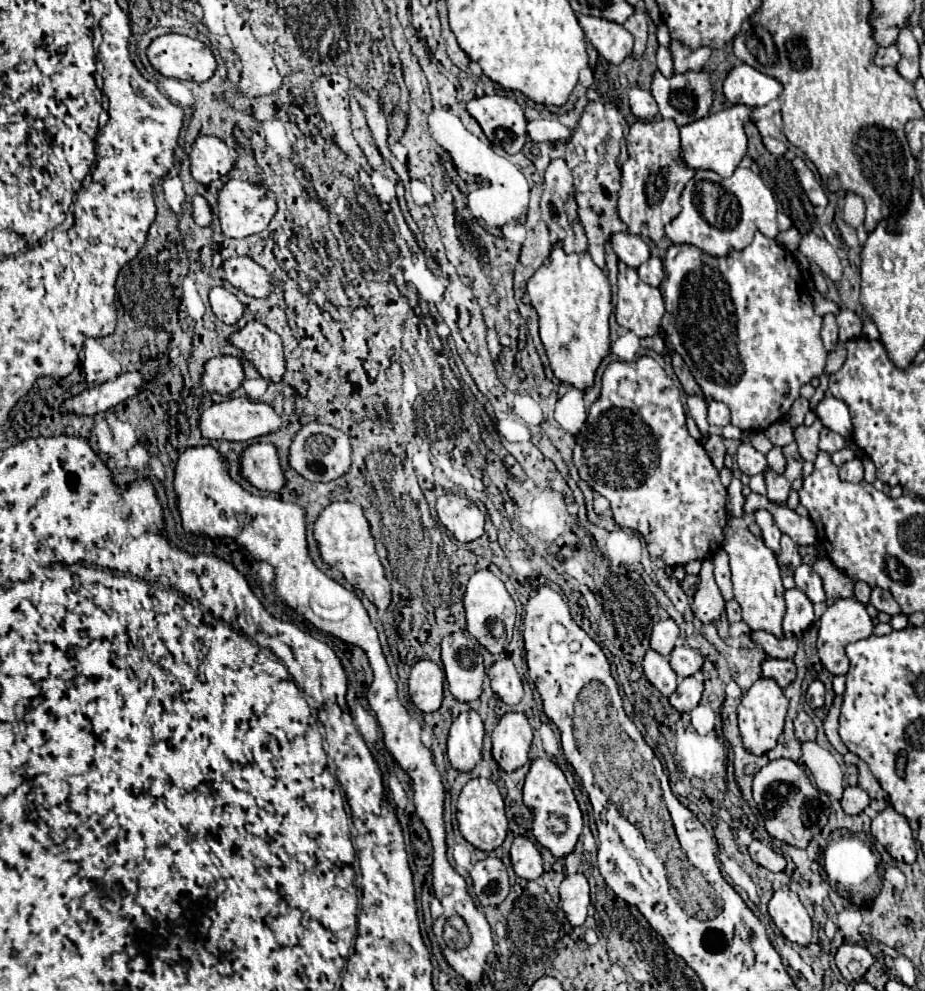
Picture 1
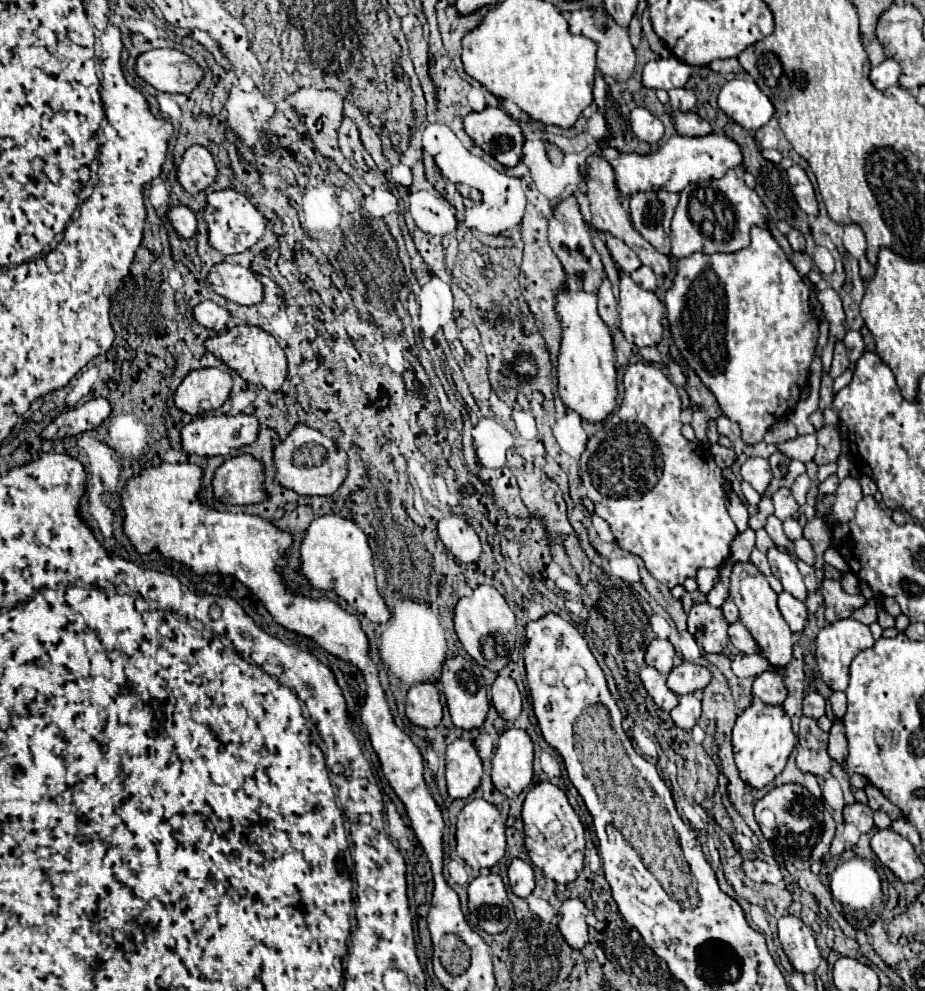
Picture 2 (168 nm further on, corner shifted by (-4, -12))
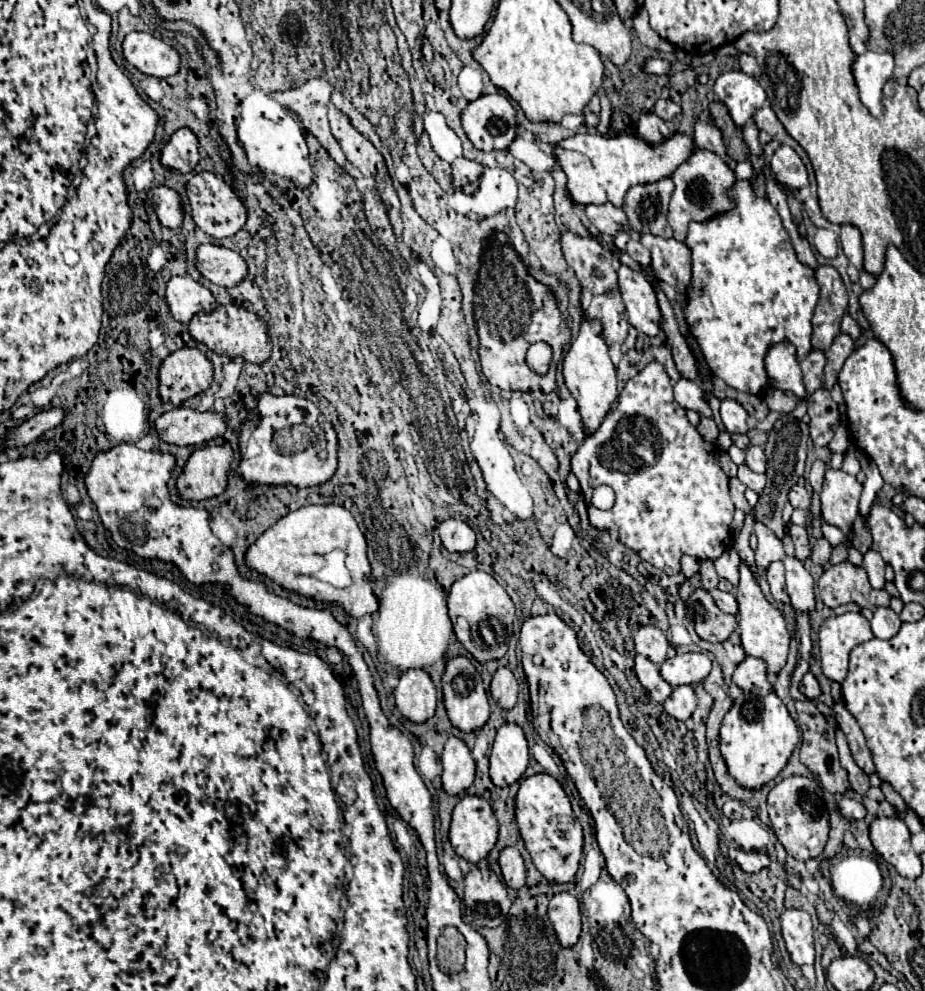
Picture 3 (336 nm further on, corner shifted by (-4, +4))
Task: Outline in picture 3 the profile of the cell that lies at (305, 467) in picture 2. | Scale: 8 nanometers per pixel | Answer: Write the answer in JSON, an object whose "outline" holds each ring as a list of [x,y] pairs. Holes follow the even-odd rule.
{"outline":[[[263,394],[255,412],[245,420],[239,442],[241,462],[237,472],[247,482],[293,484],[307,488],[327,482],[337,470],[337,434],[317,406],[305,398]],[[277,432],[279,444],[273,444],[273,434],[277,442]]]}

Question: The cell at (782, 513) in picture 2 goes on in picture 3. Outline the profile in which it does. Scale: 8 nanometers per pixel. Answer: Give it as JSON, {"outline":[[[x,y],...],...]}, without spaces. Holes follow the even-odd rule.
{"outline":[[[795,484],[791,488],[791,492],[787,494],[787,500],[791,502],[793,508],[805,508],[805,510],[809,508],[809,492],[799,484]]]}

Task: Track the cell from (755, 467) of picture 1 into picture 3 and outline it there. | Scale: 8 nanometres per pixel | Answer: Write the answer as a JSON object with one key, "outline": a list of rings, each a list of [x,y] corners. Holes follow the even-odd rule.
{"outline":[[[749,446],[745,452],[747,452],[747,460],[745,460],[745,464],[747,464],[753,472],[765,472],[767,456],[765,456],[763,448],[761,448],[761,446]]]}

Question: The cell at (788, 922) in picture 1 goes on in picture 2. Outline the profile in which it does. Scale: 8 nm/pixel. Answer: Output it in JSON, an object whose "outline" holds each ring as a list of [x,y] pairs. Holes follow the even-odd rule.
{"outline":[[[787,914],[779,918],[779,940],[783,952],[787,954],[791,966],[801,974],[815,972],[821,962],[821,954],[813,934],[813,930],[795,916]]]}

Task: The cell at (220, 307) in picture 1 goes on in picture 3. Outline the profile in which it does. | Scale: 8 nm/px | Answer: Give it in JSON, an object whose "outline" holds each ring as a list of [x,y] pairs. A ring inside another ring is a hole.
{"outline":[[[173,276],[169,280],[167,304],[173,318],[185,324],[191,320],[191,316],[217,308],[217,300],[213,298],[213,294],[191,276]]]}

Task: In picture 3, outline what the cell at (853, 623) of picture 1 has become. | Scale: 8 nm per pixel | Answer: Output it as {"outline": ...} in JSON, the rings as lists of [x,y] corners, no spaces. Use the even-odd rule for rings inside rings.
{"outline":[[[845,612],[823,620],[819,630],[823,674],[829,680],[843,682],[847,676],[849,652],[857,644],[871,638],[873,638],[873,632],[871,632],[869,620],[859,612]]]}

